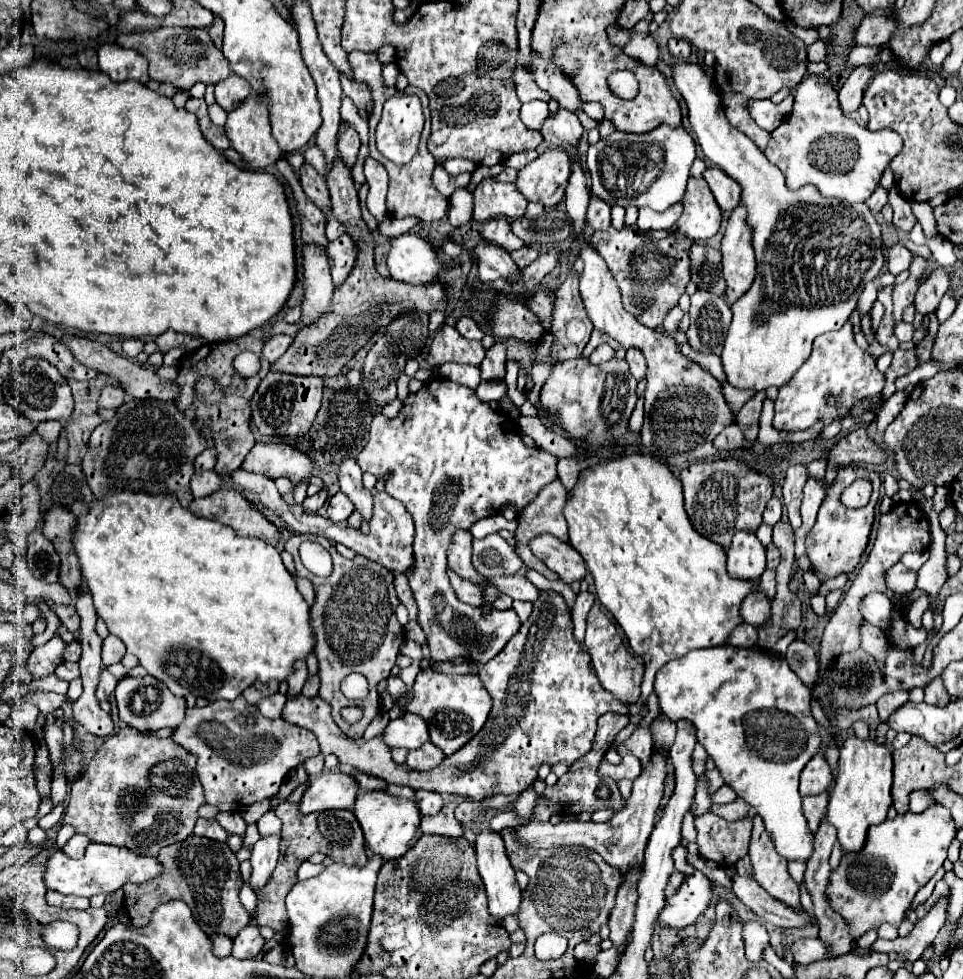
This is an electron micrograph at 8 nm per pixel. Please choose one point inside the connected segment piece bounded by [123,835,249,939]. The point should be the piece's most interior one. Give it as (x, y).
(204, 874)

